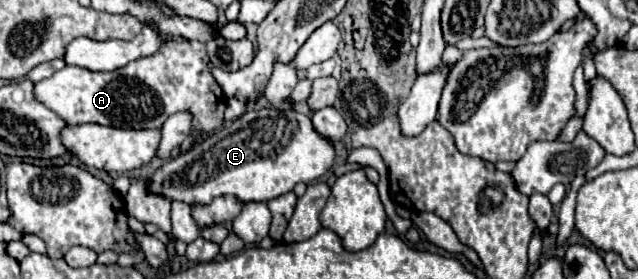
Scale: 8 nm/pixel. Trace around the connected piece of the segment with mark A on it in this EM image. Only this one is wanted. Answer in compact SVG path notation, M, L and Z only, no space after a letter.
M163 38L161 48L153 56L141 56L113 72L91 72L77 66L65 66L61 72L55 72L51 78L35 84L35 98L43 102L47 108L51 108L53 112L57 112L61 118L65 118L69 124L95 122L103 126L133 128L133 130L159 128L171 114L179 110L189 110L193 114L193 128L201 128L209 132L221 126L223 112L227 108L227 98L207 68L205 44L197 40L175 42L171 38Z

